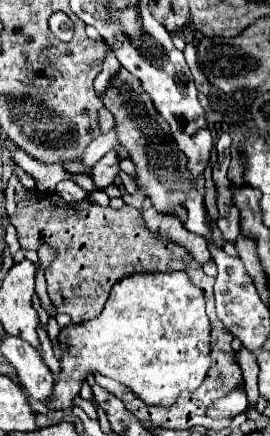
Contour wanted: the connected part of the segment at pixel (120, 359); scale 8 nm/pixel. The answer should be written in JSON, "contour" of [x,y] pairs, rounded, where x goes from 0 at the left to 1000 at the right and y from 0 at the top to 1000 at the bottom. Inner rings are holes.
{"contour":[[[493,626],[456,635],[441,649],[419,654],[411,677],[374,713],[367,727],[256,745],[226,755],[226,856],[204,878],[204,901],[174,924],[181,938],[256,938],[270,933],[270,911],[293,906],[300,878],[315,860],[374,856],[389,865],[419,865],[426,874],[470,883],[507,911],[522,911],[544,929],[604,929],[626,933],[656,920],[670,897],[730,892],[759,856],[774,846],[774,732],[759,722],[759,690],[752,667],[707,654],[693,626]]]}

